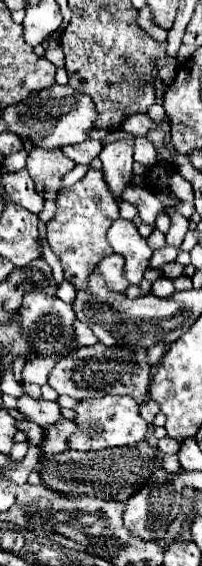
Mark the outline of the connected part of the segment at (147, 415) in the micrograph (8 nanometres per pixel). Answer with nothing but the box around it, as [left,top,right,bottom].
[141,399,159,423]

